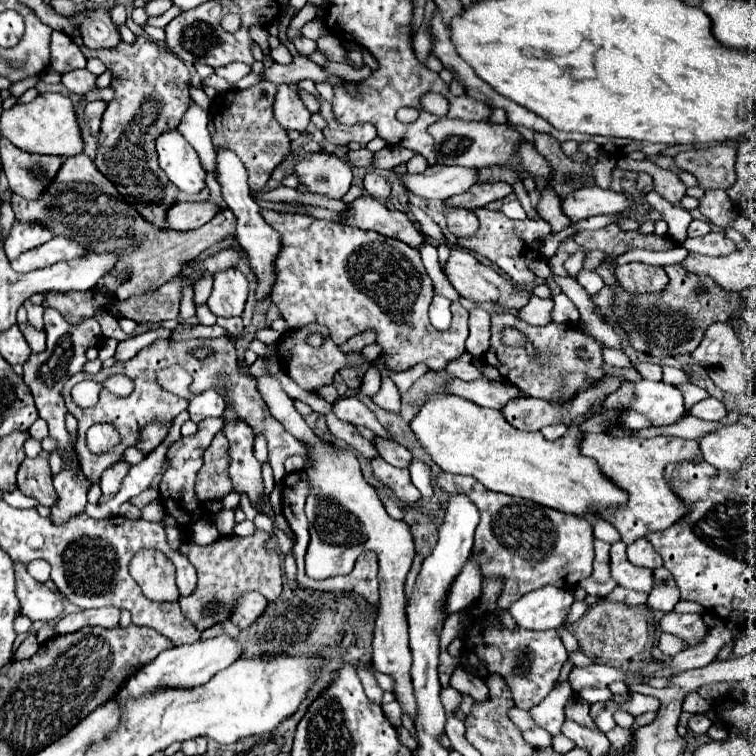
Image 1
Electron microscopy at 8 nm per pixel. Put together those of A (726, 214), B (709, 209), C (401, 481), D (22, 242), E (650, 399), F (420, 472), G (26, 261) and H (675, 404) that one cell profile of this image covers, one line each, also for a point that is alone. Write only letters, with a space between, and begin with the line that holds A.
A B
C
D
E H
F
G

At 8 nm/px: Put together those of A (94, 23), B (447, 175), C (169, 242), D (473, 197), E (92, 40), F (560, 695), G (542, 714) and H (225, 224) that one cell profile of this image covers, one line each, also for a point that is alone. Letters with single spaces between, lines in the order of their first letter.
A E
B
C H
D
F G

